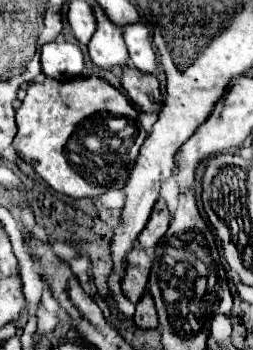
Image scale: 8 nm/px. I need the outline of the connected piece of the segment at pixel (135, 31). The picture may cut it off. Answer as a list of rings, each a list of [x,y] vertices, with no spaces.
[[[134,22],[134,24],[126,24],[122,28],[124,34],[124,42],[128,46],[128,54],[130,54],[130,62],[142,70],[152,74],[156,70],[156,54],[152,50],[152,42],[150,42],[150,32],[146,28],[146,24],[142,22]]]

